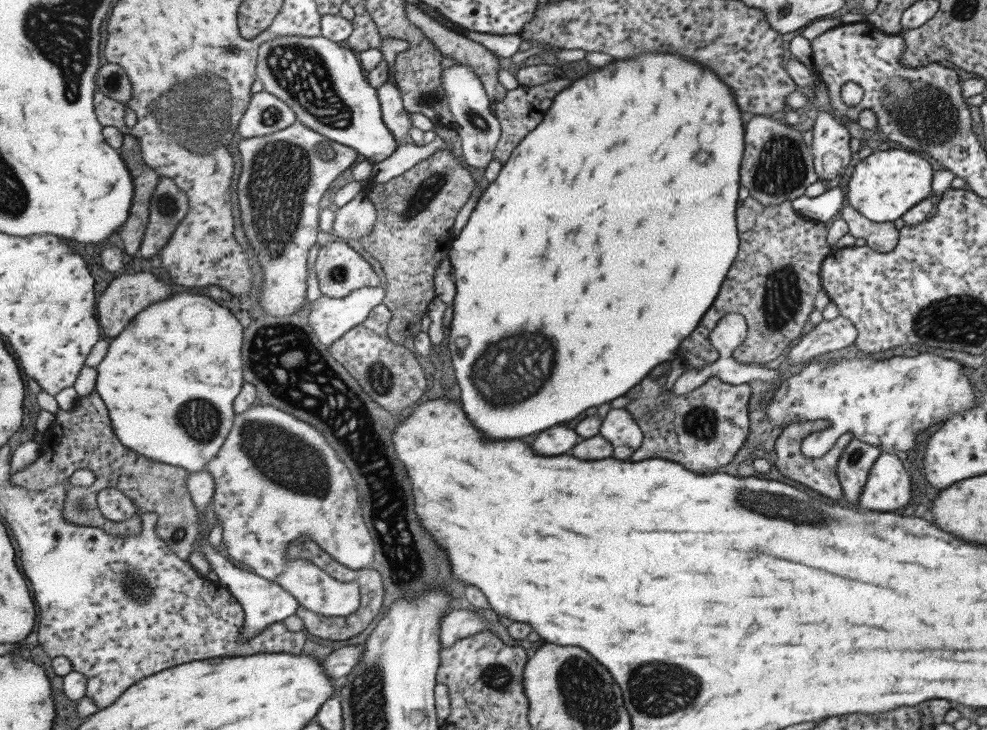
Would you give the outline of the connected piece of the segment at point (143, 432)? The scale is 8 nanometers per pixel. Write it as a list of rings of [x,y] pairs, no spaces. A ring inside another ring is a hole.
[[[182,291],[139,312],[109,343],[107,353],[95,367],[96,392],[113,414],[113,428],[121,442],[151,460],[182,466],[193,472],[205,471],[208,462],[217,456],[227,440],[237,416],[233,404],[245,384],[241,360],[243,336],[243,326],[229,308],[191,292]]]

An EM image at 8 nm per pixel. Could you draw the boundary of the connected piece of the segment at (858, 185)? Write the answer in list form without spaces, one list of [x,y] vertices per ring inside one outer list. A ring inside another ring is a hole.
[[[903,149],[875,151],[852,165],[845,176],[847,204],[871,222],[893,222],[912,206],[933,194],[931,164]]]

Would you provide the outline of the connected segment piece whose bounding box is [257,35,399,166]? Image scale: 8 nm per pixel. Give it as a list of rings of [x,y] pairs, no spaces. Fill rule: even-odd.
[[[323,35],[313,38],[305,36],[274,38],[261,45],[257,74],[265,91],[277,94],[277,98],[289,102],[289,106],[297,110],[298,122],[330,140],[358,150],[359,154],[373,166],[391,157],[399,149],[393,132],[384,122],[377,88],[368,81],[359,54],[344,44],[329,40]]]

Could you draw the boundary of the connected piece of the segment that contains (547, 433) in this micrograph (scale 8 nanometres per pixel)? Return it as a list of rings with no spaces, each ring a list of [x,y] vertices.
[[[553,426],[529,437],[529,442],[533,442],[531,448],[535,448],[537,454],[549,454],[549,456],[569,452],[578,441],[579,437],[574,430],[565,426]]]

